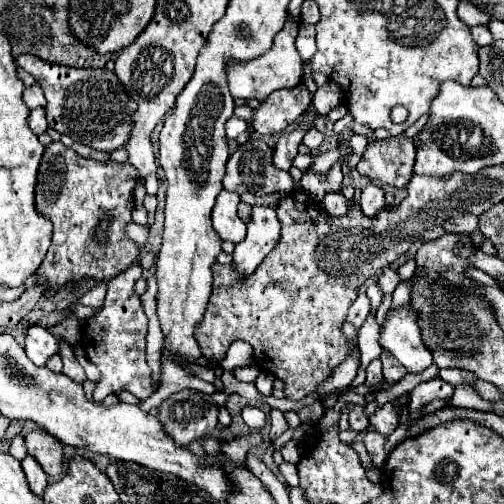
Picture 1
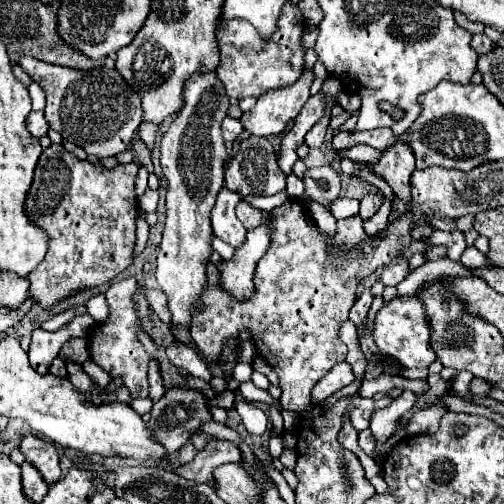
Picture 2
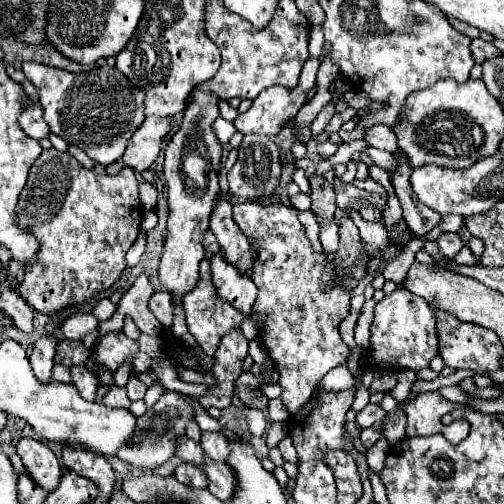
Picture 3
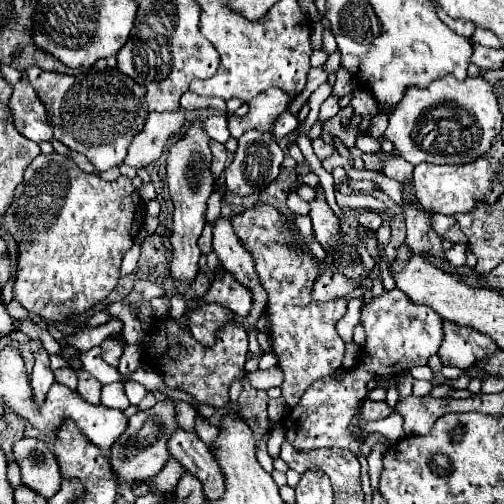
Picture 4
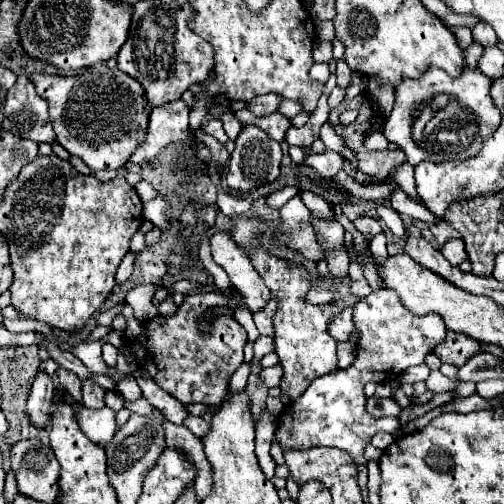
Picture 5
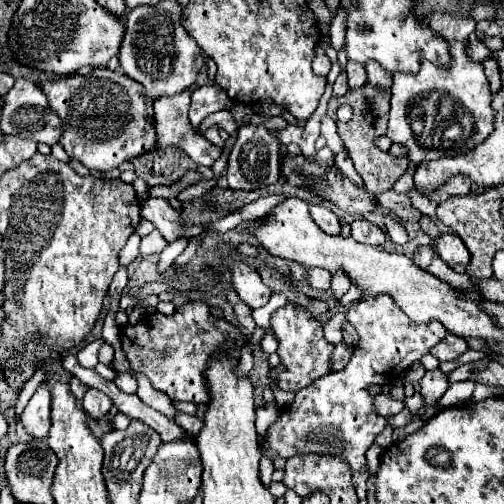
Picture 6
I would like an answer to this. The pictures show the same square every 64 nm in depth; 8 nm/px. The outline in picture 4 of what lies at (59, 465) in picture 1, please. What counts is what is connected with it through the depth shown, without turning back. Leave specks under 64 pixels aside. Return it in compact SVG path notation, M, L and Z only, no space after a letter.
M22 438L14 444L14 458L22 470L22 484L52 498L62 484L60 466L46 442L38 438Z

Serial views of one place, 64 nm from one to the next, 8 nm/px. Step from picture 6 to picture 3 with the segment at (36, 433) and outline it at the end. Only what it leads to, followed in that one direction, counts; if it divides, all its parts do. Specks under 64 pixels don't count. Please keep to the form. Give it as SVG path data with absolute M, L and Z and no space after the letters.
M42 336L34 344L34 350L30 354L30 364L40 382L48 382L52 378L52 364L58 344L60 340L56 336Z

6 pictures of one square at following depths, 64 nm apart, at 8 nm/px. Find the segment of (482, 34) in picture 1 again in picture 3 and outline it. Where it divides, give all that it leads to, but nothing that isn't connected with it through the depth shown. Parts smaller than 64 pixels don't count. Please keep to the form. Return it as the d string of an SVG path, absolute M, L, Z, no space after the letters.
M474 38L470 44L470 50L472 50L472 56L478 64L482 64L486 58L494 58L500 54L500 50L492 42L486 42L482 38Z

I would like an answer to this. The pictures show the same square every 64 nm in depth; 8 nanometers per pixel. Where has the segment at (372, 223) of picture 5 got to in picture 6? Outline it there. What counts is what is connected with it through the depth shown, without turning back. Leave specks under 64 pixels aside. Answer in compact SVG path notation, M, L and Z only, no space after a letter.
M354 220L350 224L351 226L351 236L362 242L362 244L372 244L372 246L382 246L384 244L384 230L378 228L376 224L368 222L368 220Z

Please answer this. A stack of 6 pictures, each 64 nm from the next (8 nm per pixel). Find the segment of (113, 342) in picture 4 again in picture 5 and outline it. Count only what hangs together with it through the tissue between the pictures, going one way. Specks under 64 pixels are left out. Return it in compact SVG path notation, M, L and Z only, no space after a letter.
M108 342L102 344L102 358L104 358L104 362L106 362L108 366L116 366L118 354L120 354L120 350L118 350L116 346L112 346L112 344L108 344Z

